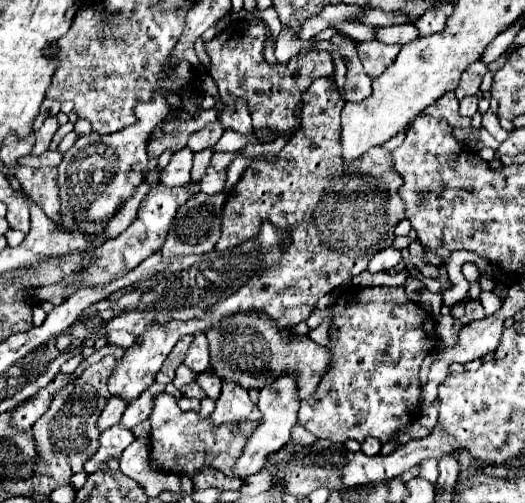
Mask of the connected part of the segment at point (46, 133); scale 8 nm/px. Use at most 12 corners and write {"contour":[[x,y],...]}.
{"contour":[[54,116],[44,120],[34,132],[36,142],[30,152],[38,156],[48,150],[50,140],[58,128]]}

